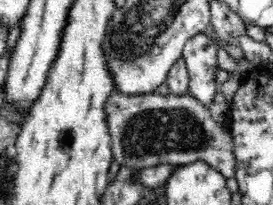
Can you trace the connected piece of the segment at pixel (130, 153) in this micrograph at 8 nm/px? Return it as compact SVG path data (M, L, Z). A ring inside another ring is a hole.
M113 92L105 100L105 120L108 123L111 138L112 160L129 169L153 168L160 164L182 166L195 161L203 161L218 170L226 179L234 176L235 155L233 155L233 138L224 132L222 125L217 124L211 117L207 107L203 107L193 95L186 97L167 96L151 93L139 96L125 96Z

